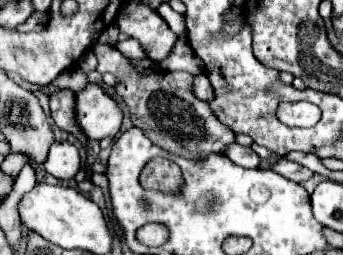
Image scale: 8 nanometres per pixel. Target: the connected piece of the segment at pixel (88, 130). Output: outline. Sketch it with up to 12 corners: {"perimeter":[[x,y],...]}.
{"perimeter":[[98,84],[76,94],[88,140],[118,134],[118,102]]}

